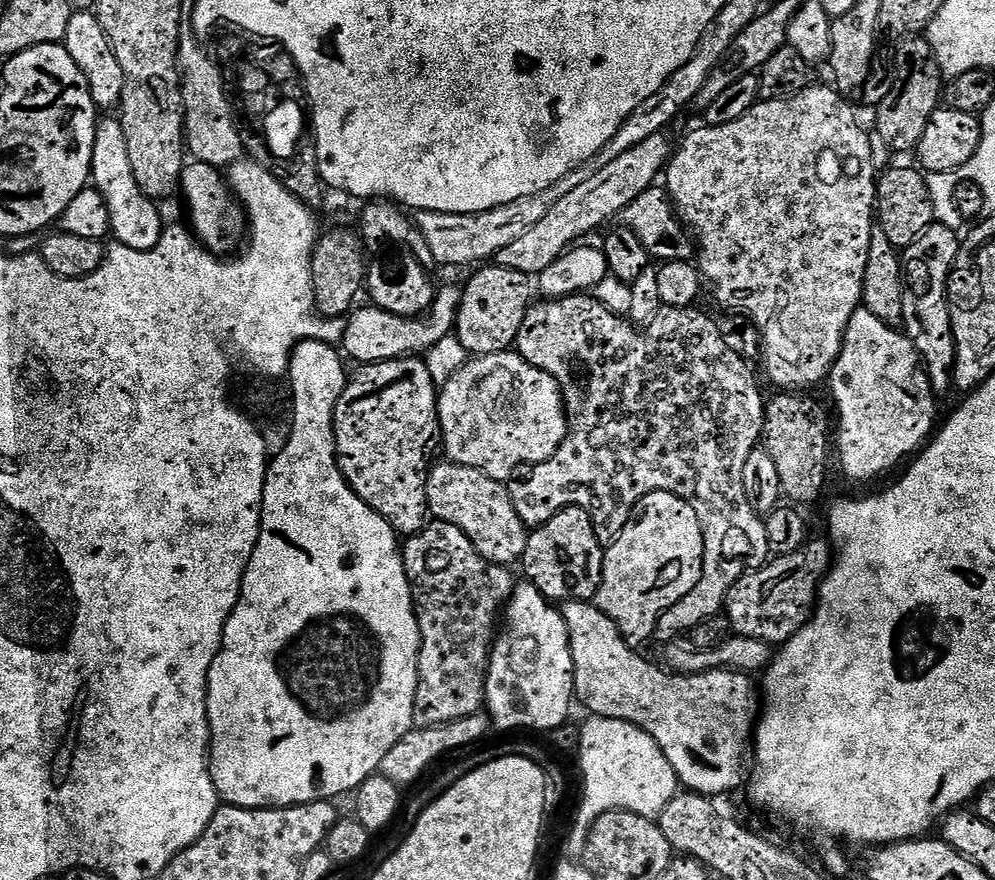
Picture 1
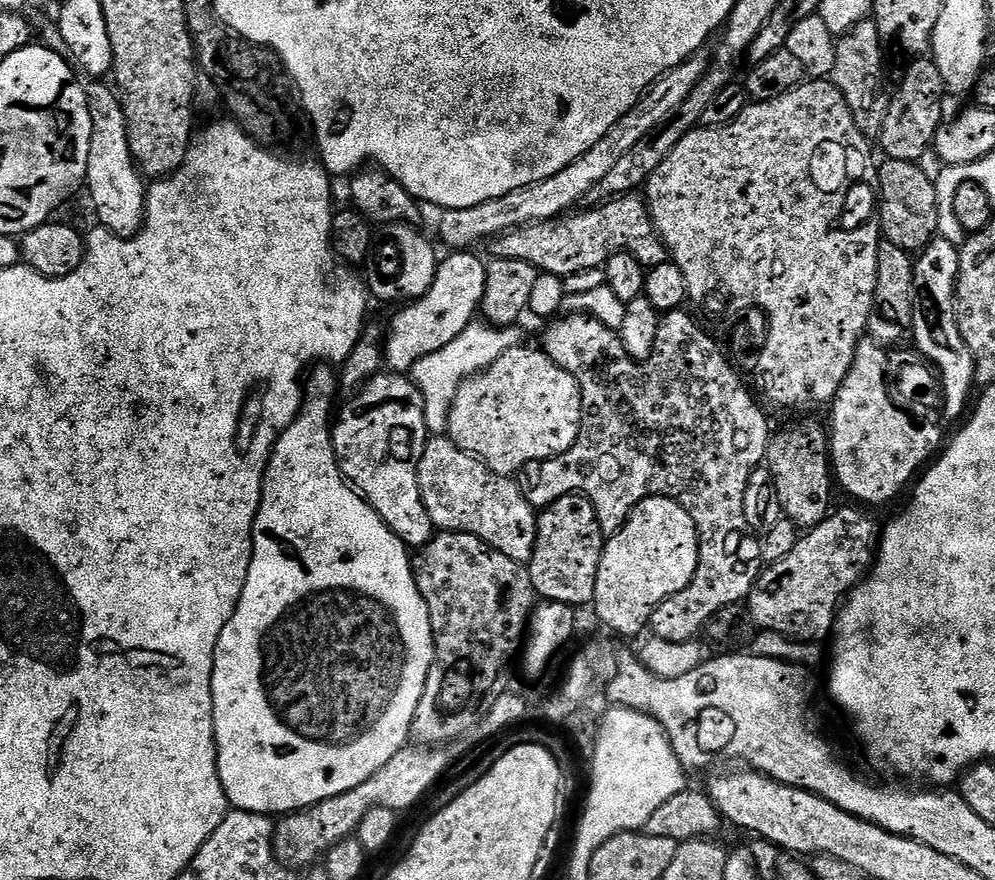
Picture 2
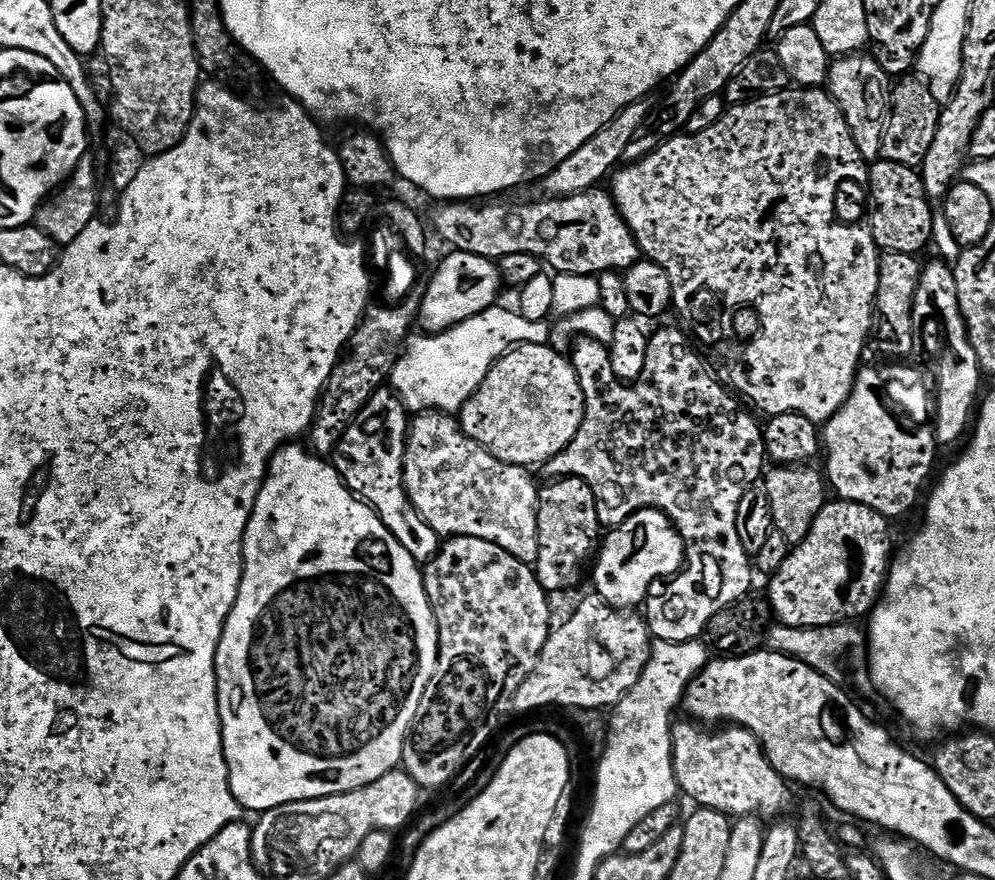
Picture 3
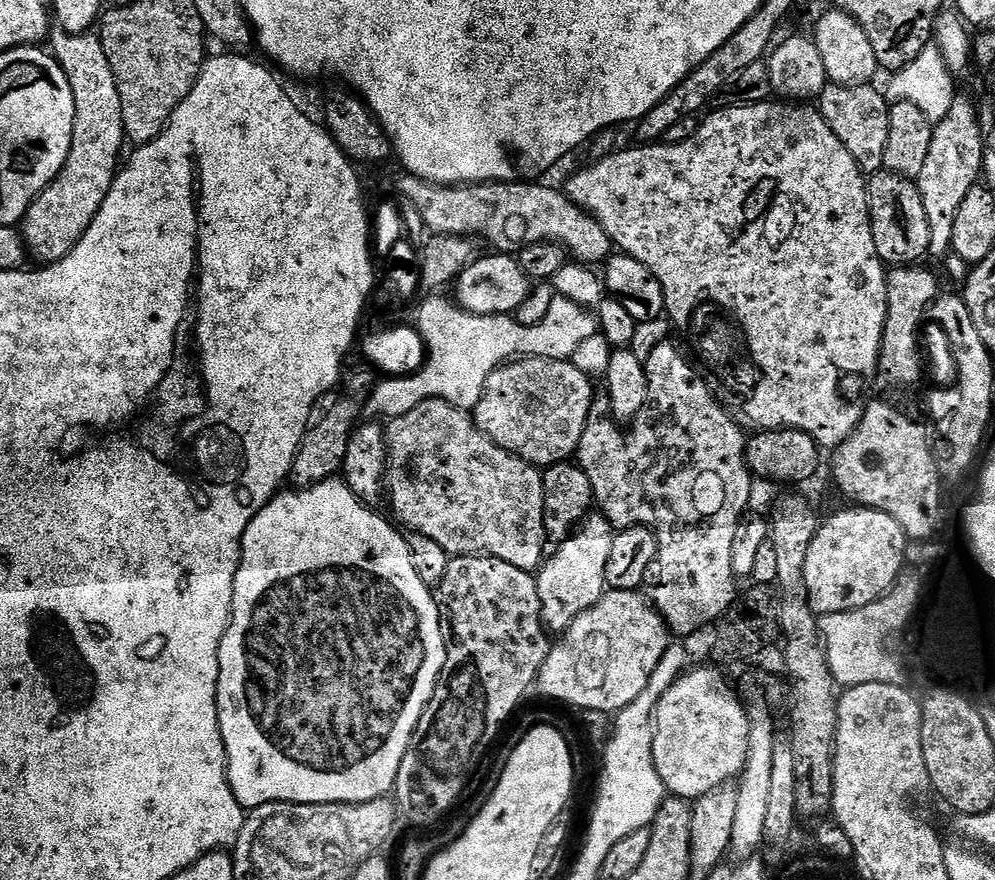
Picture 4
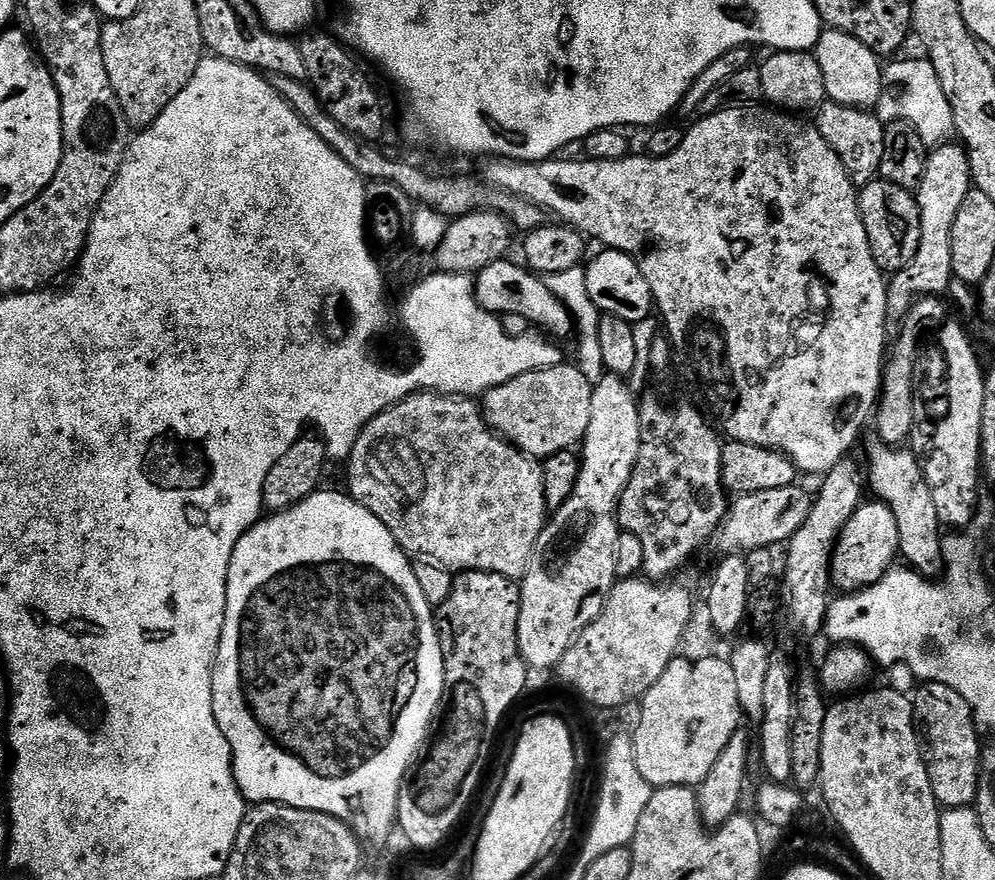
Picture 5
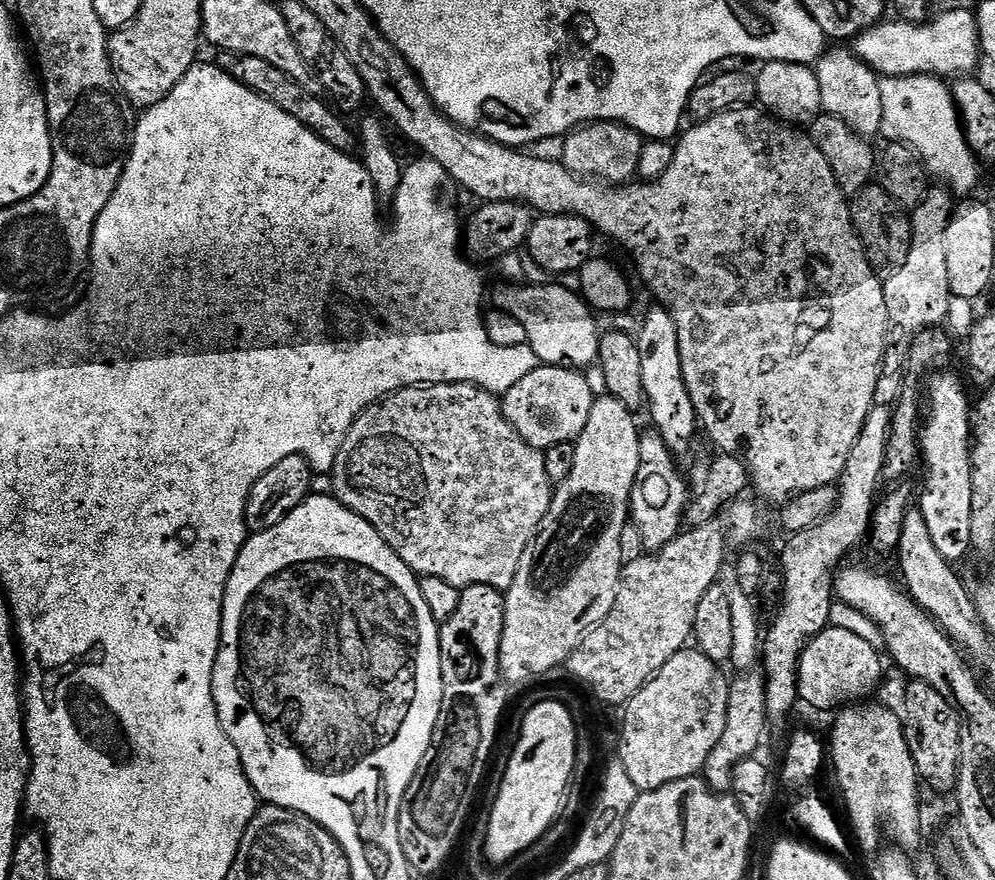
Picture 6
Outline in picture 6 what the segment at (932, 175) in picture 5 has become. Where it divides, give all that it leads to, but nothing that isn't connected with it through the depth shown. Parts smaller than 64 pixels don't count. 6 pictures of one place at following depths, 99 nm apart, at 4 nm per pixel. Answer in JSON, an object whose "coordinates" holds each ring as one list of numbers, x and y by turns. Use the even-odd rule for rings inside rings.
{"coordinates":[[933,187,925,195,922,203,911,209,912,245,910,246,910,255,906,257,906,262,901,268,896,269,895,272,887,273,886,279,883,281,889,325,893,329,901,328,902,331,908,332,907,334,915,334,927,328,943,325,948,319,950,302,953,298,950,290,950,270,946,270,946,226,950,226,954,196,951,191,945,190,943,187,935,188]]}

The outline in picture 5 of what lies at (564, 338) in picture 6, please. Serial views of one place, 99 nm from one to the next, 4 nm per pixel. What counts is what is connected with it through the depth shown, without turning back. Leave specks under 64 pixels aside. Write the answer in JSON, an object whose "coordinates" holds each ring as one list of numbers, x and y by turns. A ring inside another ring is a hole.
{"coordinates":[[508,258,501,259,479,271,474,280,476,301,487,312,493,314,522,314,522,318,526,318,529,325,536,327,537,324,540,327,537,329,543,330,549,337,568,335,571,337,574,323,567,306,546,288,543,279,537,273,519,263,511,264,510,261]]}

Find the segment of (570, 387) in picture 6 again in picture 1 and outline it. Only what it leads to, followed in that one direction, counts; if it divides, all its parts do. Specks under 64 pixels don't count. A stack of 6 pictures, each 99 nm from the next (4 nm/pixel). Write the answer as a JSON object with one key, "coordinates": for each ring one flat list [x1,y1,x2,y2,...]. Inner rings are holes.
{"coordinates":[[515,350,465,362,439,389,438,419,438,436,451,463,482,470,482,474,505,482,511,481,523,464,535,466,550,459,568,433,560,383,546,370,530,366]]}

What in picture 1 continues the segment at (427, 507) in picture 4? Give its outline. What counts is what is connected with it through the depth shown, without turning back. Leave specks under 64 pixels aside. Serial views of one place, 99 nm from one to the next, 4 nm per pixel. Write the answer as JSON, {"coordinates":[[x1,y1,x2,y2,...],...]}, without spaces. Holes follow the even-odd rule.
{"coordinates":[[451,462,443,463,433,463,428,474,426,502,429,513,435,519,445,520,458,526,458,530,462,530,462,534,466,534,466,538,470,538,470,542,474,542,474,550,478,550,478,554,482,554,482,558,486,558,492,564,512,566,515,560,517,563,526,550,530,530,522,522,522,518,518,518,518,510,514,510,514,502,508,493,508,484,505,481,490,478,486,474,482,474,482,470,474,470,470,466]]}

